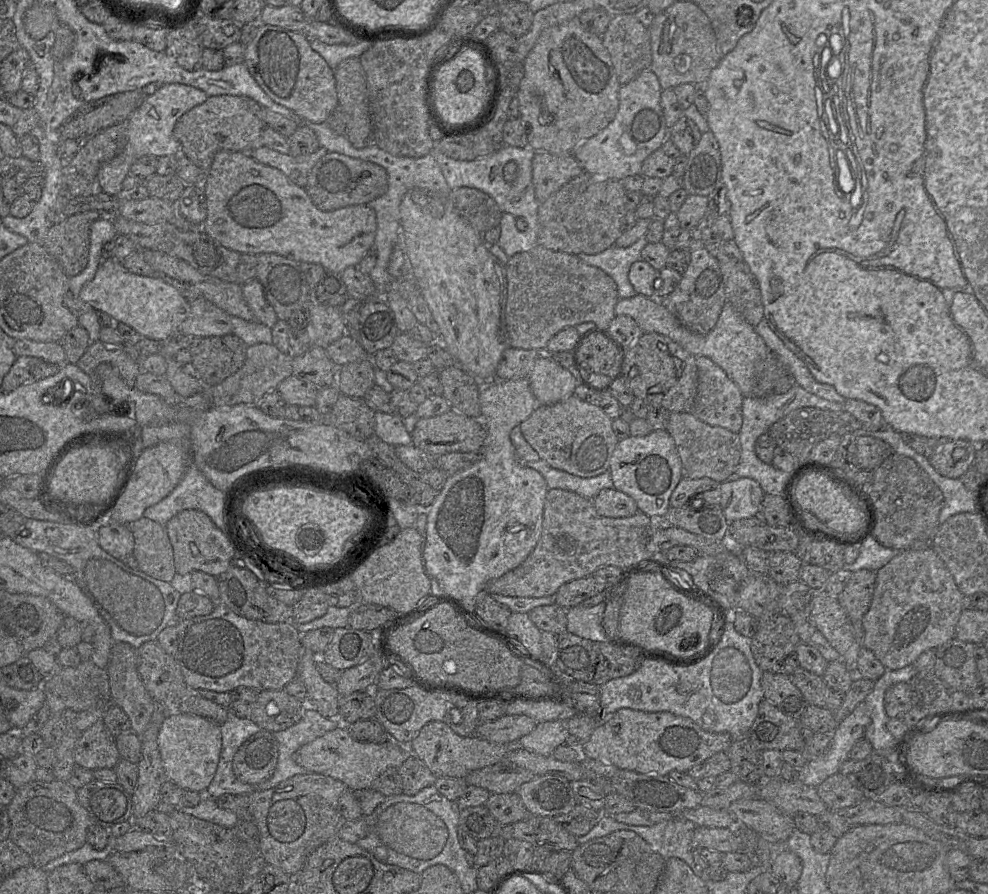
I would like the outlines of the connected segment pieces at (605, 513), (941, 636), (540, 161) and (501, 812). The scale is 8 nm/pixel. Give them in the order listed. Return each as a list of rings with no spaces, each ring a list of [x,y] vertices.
[[[614,488],[602,489],[593,499],[593,506],[601,517],[624,518],[638,512],[635,501]]]
[[[932,547],[898,551],[875,573],[872,602],[862,619],[862,646],[871,650],[886,670],[913,664],[923,651],[936,649],[955,637],[964,595]]]
[[[535,151],[532,160],[532,183],[539,203],[544,202],[566,183],[584,172],[573,154],[554,155]]]
[[[516,792],[491,793],[485,806],[502,826],[522,821],[530,816]]]

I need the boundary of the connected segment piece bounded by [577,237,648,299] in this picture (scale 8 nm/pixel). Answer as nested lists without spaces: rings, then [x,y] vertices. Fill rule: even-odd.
[[[645,237],[640,238],[629,247],[613,245],[598,254],[578,254],[584,263],[600,268],[616,283],[620,299],[631,298],[637,294],[629,281],[628,273],[631,265],[641,259],[641,251],[648,244]]]

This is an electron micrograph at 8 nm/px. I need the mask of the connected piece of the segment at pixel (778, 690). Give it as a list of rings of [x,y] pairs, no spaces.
[[[763,671],[761,685],[764,699],[795,719],[800,719],[809,705],[790,675]]]

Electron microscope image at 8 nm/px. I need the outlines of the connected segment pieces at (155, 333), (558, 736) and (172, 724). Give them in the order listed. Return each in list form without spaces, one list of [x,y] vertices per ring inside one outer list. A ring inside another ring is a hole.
[[[113,258],[102,260],[94,278],[82,287],[79,298],[94,310],[110,315],[115,323],[124,323],[142,338],[159,343],[179,333],[179,326],[191,312],[189,300],[175,287],[156,276],[134,274]]]
[[[566,721],[537,722],[536,727],[521,737],[516,746],[536,754],[551,756],[557,746],[565,744],[568,734]]]
[[[174,711],[162,722],[158,748],[167,779],[184,791],[204,794],[214,778],[222,749],[220,725],[191,713]]]

